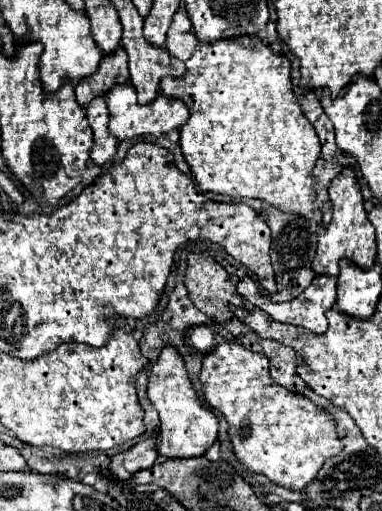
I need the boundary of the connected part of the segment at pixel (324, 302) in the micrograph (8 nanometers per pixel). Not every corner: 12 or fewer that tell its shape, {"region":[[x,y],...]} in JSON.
{"region":[[243,276],[237,292],[271,318],[323,334],[337,280],[317,276],[297,298],[273,302]]}

